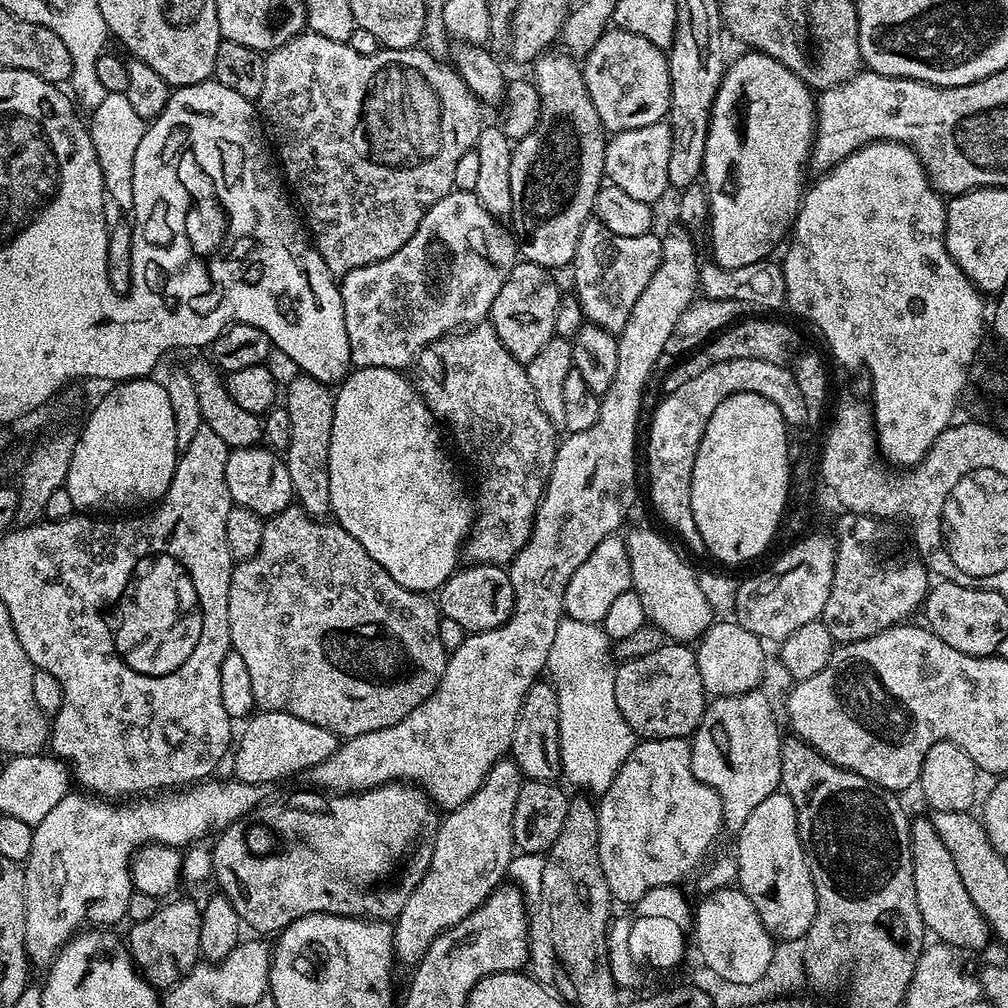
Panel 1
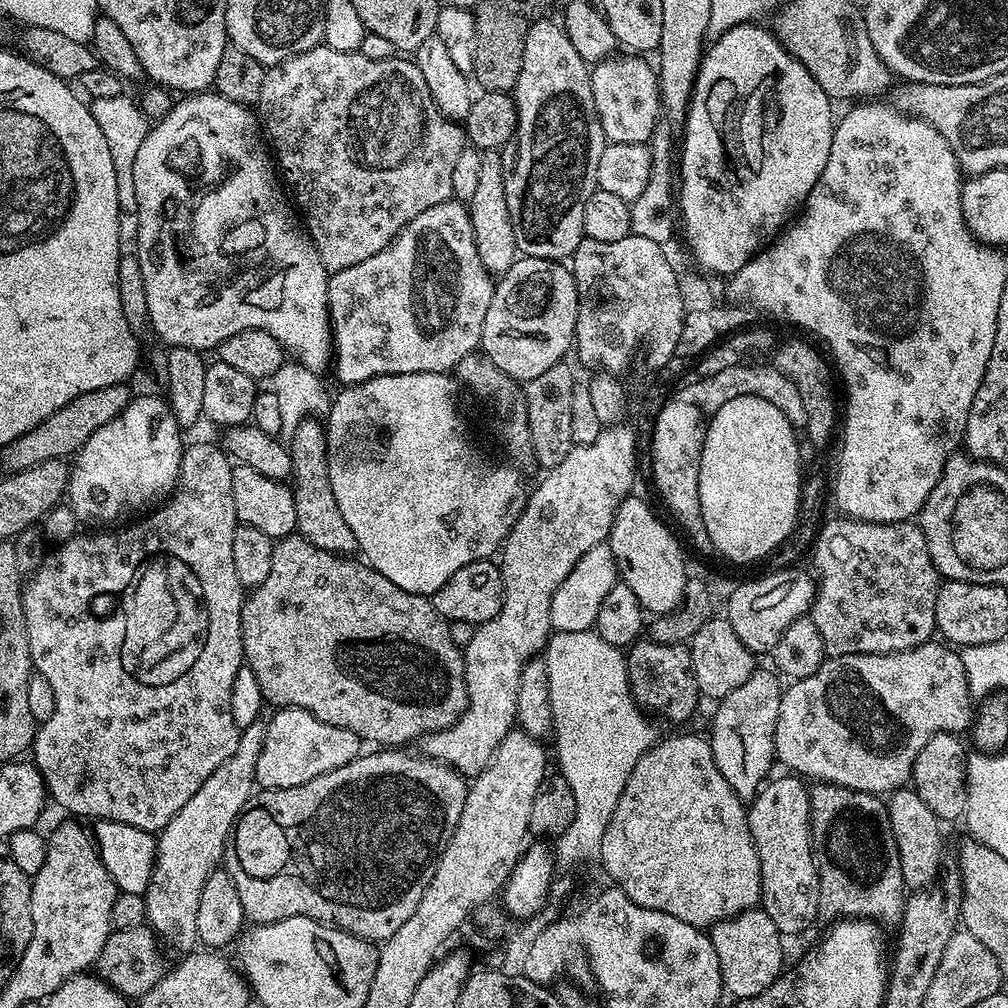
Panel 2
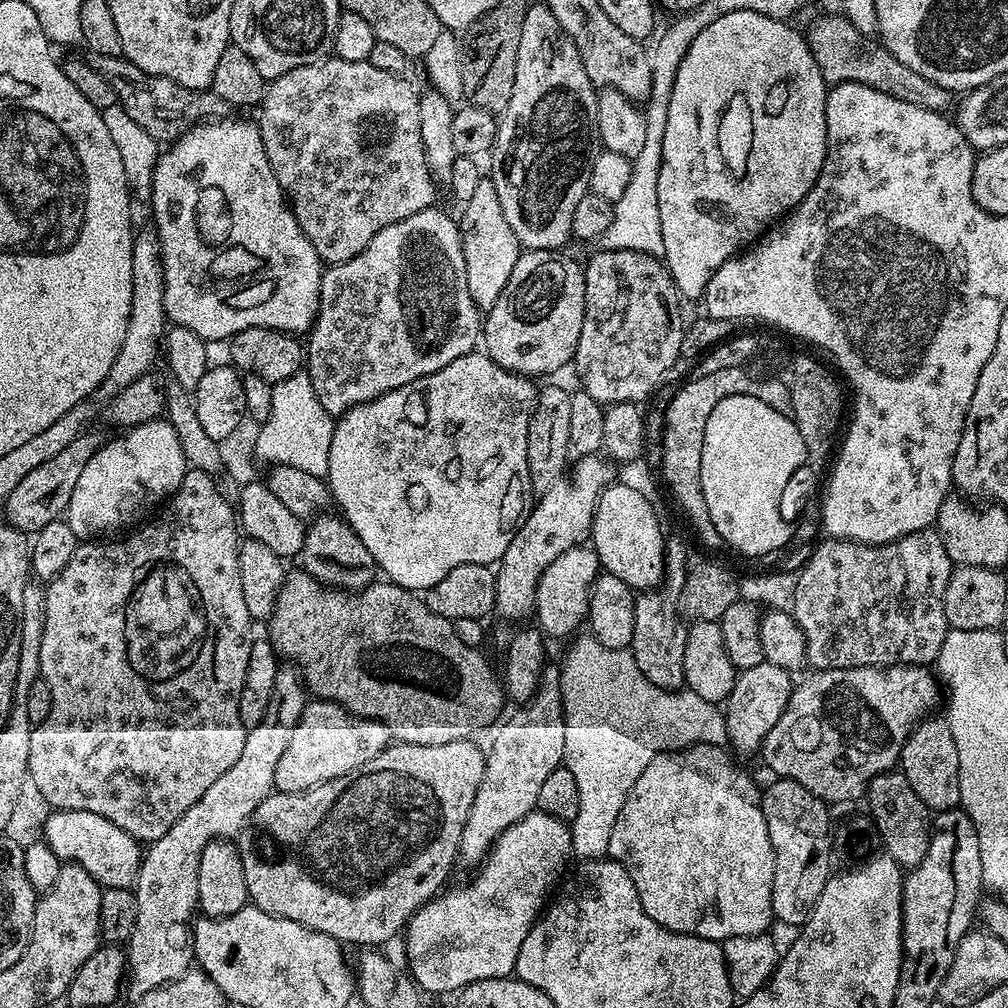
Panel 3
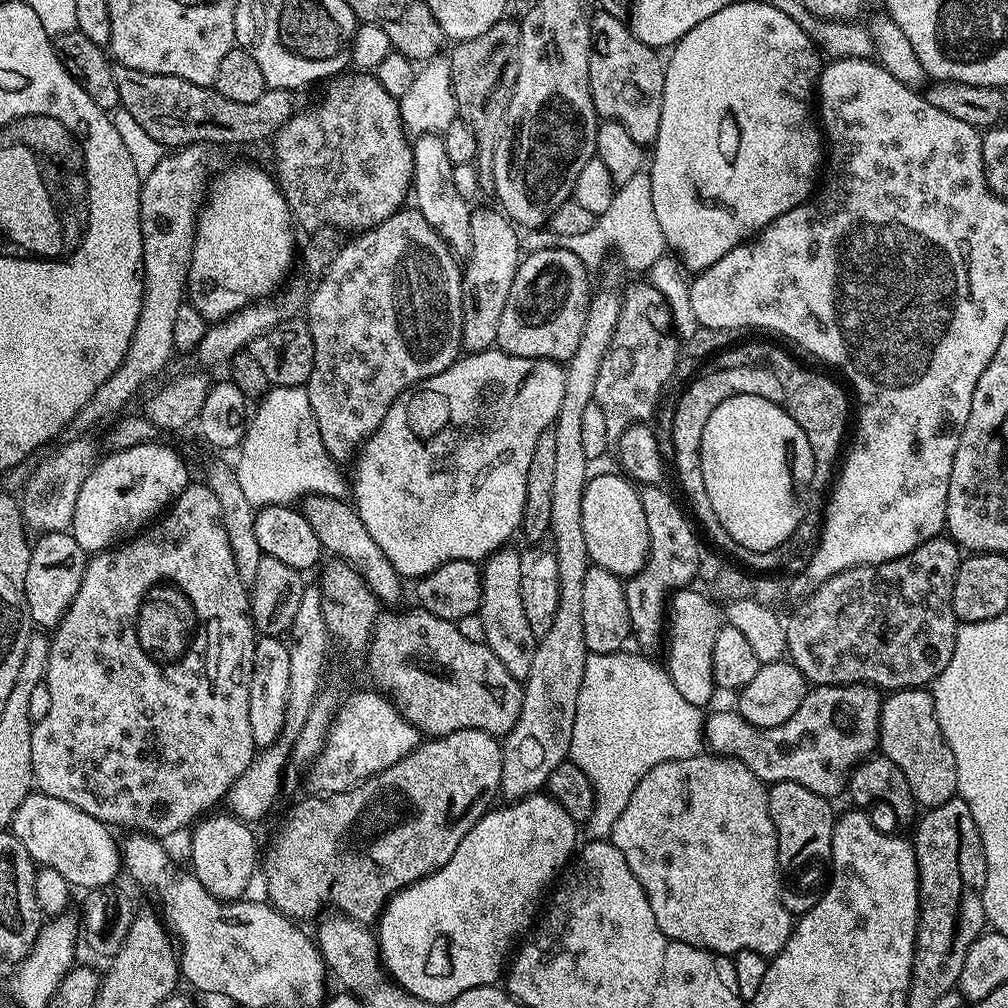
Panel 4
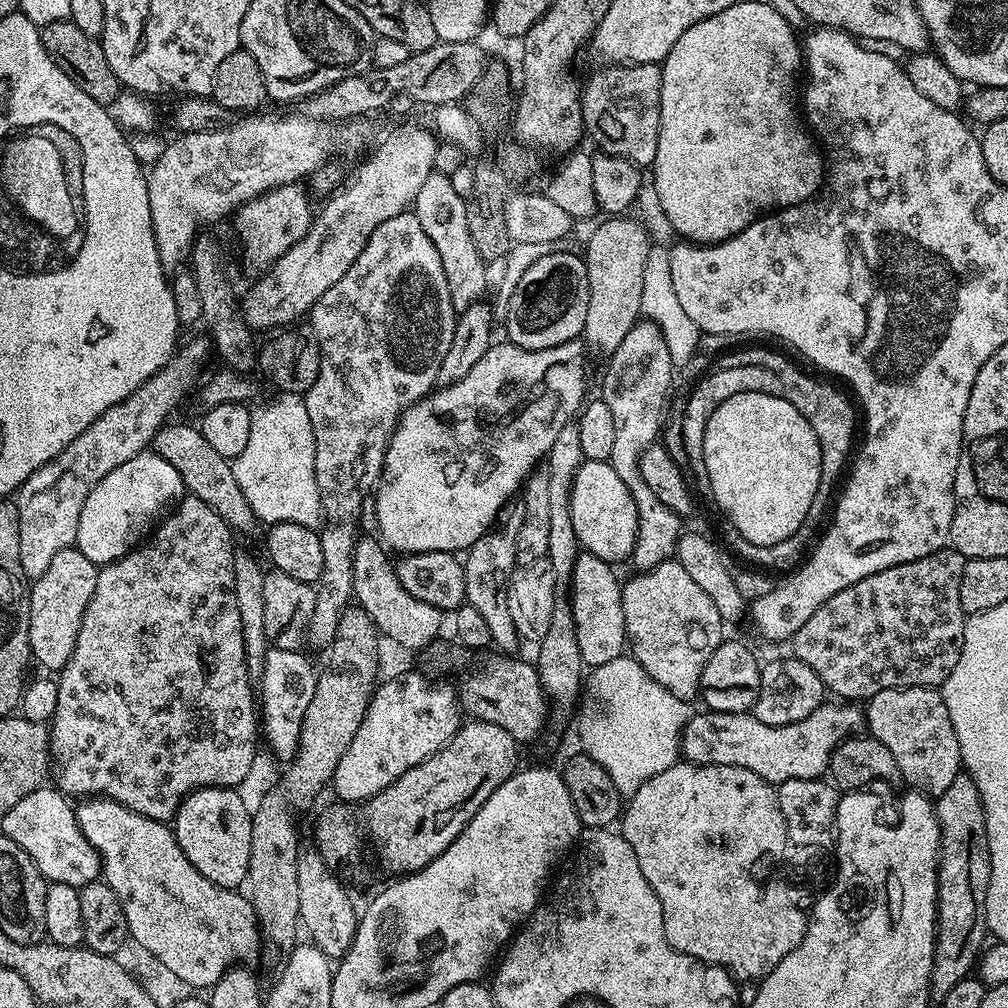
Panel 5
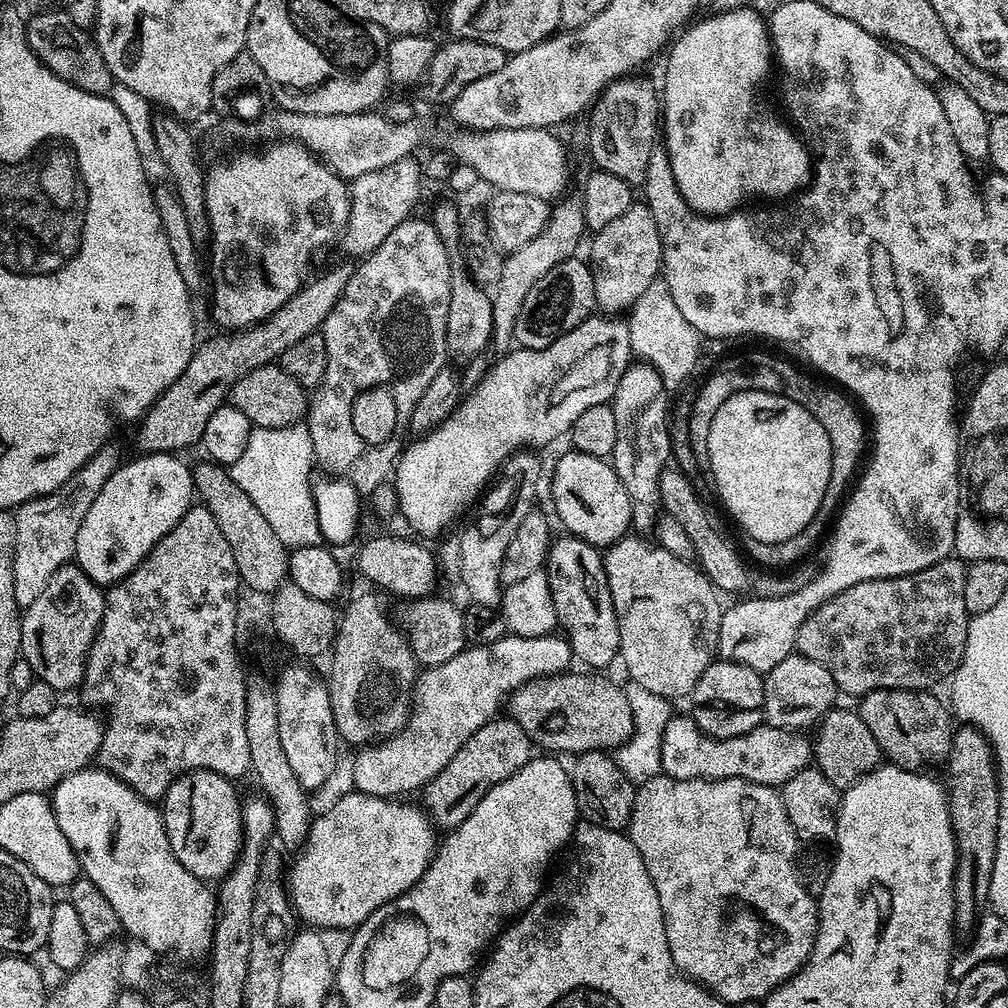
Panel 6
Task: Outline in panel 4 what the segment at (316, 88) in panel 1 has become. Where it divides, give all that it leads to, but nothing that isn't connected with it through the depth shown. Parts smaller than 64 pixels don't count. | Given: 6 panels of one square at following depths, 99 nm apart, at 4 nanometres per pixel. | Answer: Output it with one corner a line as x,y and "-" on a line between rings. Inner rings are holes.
341,74
327,85
328,93
321,98
317,104
312,104
309,108
301,107
294,115
284,123
276,132
271,141
272,152
276,155
276,172
274,179
280,185
280,192
286,198
288,208
292,211
292,219
301,229
312,232
315,228
341,228
344,232
359,234
376,228
386,218
390,218
395,212
399,212
405,207
410,196
412,187
412,144
406,137
404,124
400,121
400,102
388,93
372,74
356,74
356,77

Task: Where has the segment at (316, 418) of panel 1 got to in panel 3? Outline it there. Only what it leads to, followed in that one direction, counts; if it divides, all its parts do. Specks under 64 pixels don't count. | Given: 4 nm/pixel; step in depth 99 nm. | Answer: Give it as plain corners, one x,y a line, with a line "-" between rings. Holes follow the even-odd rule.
321,514
307,525
302,553
303,571
309,572
317,582
333,590
345,593
360,592
377,579
378,569
370,550
362,546
362,538
352,529
348,521
339,515

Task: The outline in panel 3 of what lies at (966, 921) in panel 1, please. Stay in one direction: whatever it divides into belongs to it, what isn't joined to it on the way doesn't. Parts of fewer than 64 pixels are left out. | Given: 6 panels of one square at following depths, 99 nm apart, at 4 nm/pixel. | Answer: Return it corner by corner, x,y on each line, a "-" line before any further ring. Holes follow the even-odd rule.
893,770
878,774
868,783
866,801
868,800
868,812
874,832
880,835
884,843
883,851
901,869
911,870
926,858
926,850
930,846
932,837
932,822
930,809
910,790
910,782
906,782
903,772

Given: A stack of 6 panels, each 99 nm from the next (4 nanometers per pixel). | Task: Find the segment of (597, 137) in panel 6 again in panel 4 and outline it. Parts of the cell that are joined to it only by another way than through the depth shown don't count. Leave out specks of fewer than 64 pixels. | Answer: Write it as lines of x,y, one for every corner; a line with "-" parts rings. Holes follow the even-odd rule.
593,11
588,26
592,39
592,48
588,51
588,85
597,117
601,121
613,120
626,126
626,134
630,134
634,142
645,146
655,145
658,126
662,122
662,94
666,67
661,53
643,44
621,17
611,16
608,12

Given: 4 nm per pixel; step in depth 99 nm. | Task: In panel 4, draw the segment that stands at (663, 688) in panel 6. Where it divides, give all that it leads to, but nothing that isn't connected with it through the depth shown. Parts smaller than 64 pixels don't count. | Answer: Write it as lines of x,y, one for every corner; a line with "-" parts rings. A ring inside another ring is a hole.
691,587
672,593
668,602
666,617
666,667
674,682
678,694
686,698
686,702
694,702
701,710
707,709
712,695
718,692
714,682
714,638
718,638
718,630
722,627
722,612
715,608
700,592
692,592

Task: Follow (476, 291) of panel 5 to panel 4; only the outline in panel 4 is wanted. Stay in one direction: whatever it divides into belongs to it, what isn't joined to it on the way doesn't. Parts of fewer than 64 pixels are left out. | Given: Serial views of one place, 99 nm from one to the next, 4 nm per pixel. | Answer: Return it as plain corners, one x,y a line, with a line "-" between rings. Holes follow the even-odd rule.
425,134
415,137
412,144
412,187
410,189
410,196
414,201
414,207
420,211
422,218
426,218
426,222
430,222
430,226
446,242
446,246
451,250
452,255
457,258
467,257
470,250
470,218
472,217
472,208
470,207
470,201
462,198
462,194
458,194
458,189
454,186
454,166
446,155
443,135

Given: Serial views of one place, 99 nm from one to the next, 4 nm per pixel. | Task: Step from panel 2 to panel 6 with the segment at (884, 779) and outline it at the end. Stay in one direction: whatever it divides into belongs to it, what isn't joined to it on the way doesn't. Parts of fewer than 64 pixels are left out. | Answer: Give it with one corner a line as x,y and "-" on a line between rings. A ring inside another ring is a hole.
673,714
662,730
662,762
660,770
663,775
675,780
725,780
742,778
755,784
765,784
768,788
783,786
798,770
809,767
813,759
813,741
808,740
803,731
791,728
771,728
761,723
759,728
734,738
715,740
707,736
696,725
691,715

